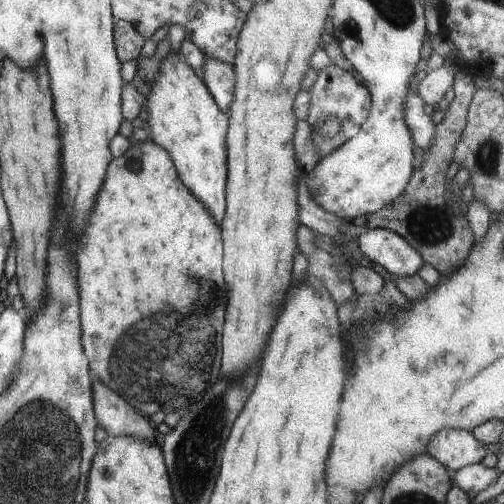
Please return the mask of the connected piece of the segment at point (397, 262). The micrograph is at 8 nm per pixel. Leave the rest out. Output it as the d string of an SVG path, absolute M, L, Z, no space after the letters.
M384 228L366 229L357 238L360 251L388 274L406 278L416 274L424 259L403 236Z

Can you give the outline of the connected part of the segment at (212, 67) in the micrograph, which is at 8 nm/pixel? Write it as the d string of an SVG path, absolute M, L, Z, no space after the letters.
M204 58L202 78L222 112L228 114L228 108L234 100L236 75L234 66L224 64L224 60Z

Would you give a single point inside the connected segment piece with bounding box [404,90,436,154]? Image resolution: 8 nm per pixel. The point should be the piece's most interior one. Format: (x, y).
(418, 121)

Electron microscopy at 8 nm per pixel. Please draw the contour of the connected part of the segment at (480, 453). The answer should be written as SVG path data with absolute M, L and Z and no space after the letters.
M442 428L426 446L426 453L455 472L482 463L488 449L468 429Z

